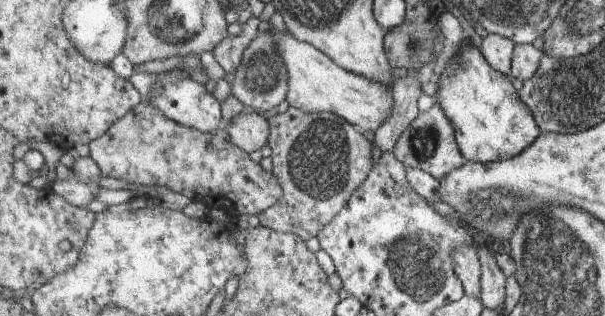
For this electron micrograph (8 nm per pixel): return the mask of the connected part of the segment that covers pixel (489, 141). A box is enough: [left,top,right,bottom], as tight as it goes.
[436,38,541,164]

